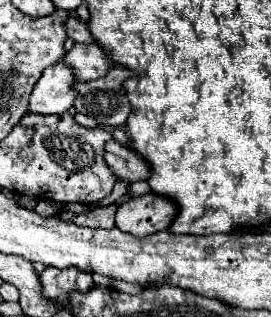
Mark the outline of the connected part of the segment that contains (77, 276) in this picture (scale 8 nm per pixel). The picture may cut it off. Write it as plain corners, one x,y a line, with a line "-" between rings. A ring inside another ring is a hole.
46,267
42,271
42,283
48,289
46,295
66,301
66,291
74,291
74,287
78,287
78,291
86,291
86,287
92,287
92,275
86,271
78,271
74,267
70,269
56,269
56,267
-
52,283
56,283
58,291
52,291

